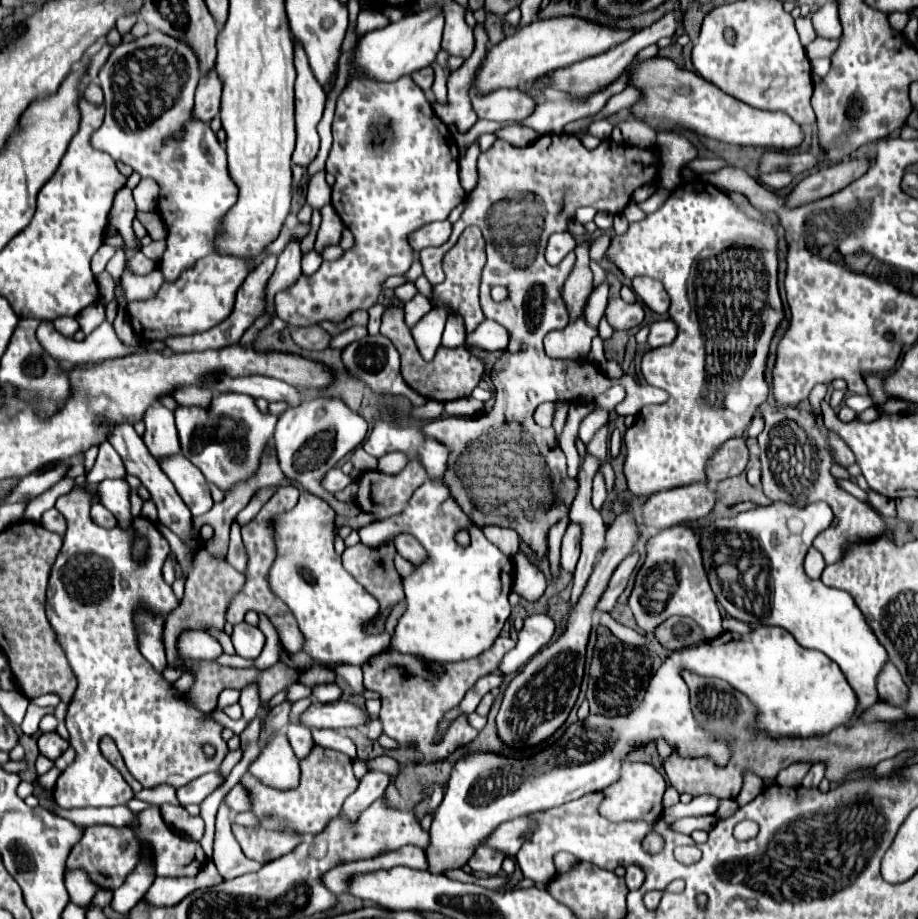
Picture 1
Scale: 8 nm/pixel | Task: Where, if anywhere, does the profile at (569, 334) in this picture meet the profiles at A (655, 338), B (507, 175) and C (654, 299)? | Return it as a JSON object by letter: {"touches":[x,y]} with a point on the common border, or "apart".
{"A":"apart","B":{"touches":[552,356]},"C":"apart"}

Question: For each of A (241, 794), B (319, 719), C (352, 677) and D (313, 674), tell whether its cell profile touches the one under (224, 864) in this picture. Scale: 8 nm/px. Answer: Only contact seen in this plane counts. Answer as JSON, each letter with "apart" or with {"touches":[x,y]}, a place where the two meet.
{"A":{"touches":[228,807]},"B":"apart","C":"apart","D":"apart"}

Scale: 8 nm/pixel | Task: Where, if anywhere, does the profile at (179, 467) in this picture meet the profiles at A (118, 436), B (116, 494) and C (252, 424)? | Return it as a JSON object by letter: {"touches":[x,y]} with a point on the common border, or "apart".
{"A":{"touches":[175,489]},"B":"apart","C":{"touches":[196,467]}}

